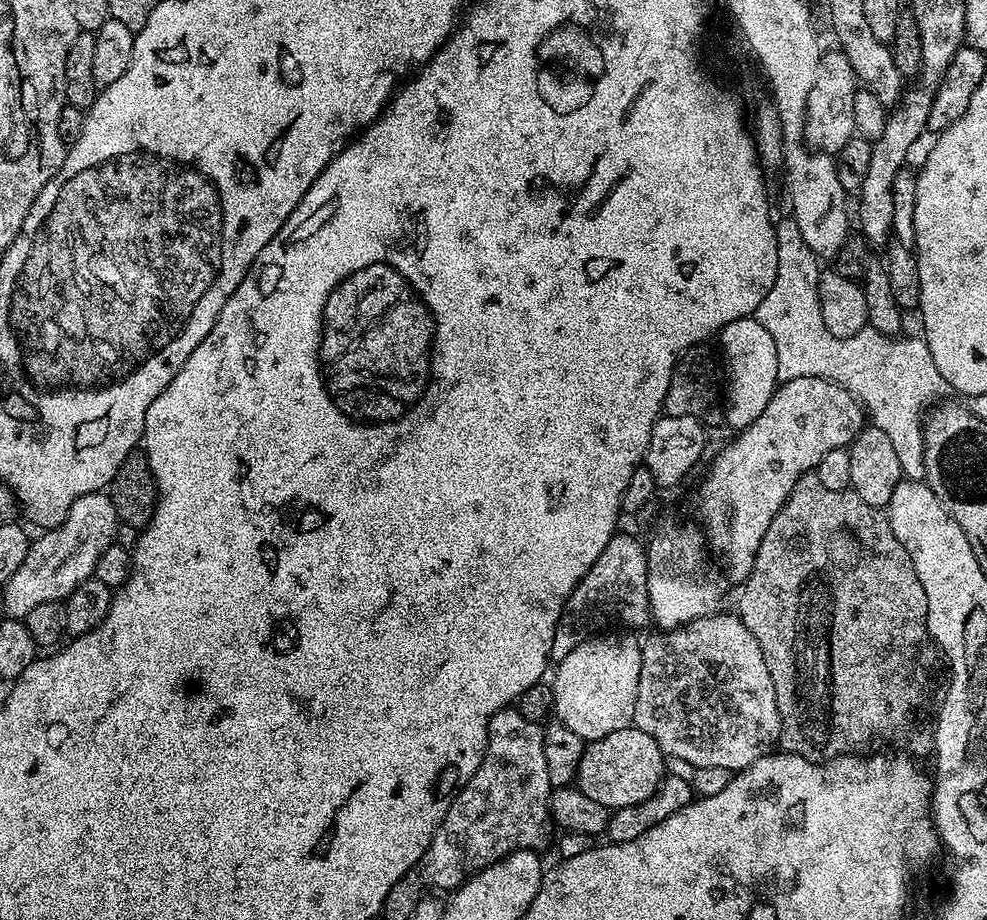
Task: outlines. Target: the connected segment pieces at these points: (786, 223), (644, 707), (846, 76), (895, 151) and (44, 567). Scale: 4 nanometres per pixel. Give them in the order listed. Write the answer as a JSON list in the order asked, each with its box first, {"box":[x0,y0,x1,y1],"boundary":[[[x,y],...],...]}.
[{"box":[754,218,949,480],"boundary":[[[791,218],[777,219],[776,245],[778,246],[778,274],[774,278],[774,286],[770,286],[770,294],[758,302],[758,310],[754,314],[758,322],[774,338],[774,347],[778,350],[778,381],[794,378],[822,378],[829,380],[840,388],[845,388],[855,400],[860,401],[871,427],[883,430],[890,438],[894,450],[898,454],[900,471],[907,479],[924,480],[924,430],[922,421],[926,409],[935,405],[943,392],[949,391],[947,382],[938,374],[938,366],[934,366],[934,358],[928,349],[928,343],[919,335],[904,340],[892,348],[892,368],[884,368],[888,364],[888,344],[883,335],[861,334],[843,340],[832,336],[826,330],[826,322],[822,322],[822,310],[818,302],[818,278],[822,271],[821,261],[806,246],[806,238],[802,238],[802,230],[798,230],[796,221]]]},{"box":[632,614,780,773],"boundary":[[[717,614],[714,616],[697,616],[688,624],[681,624],[679,628],[669,628],[667,630],[653,631],[653,636],[643,641],[640,653],[642,654],[642,670],[638,678],[638,694],[634,698],[634,714],[632,715],[633,725],[642,730],[646,734],[650,734],[650,738],[654,738],[654,742],[658,742],[658,746],[664,752],[665,757],[673,756],[674,758],[682,758],[686,762],[690,762],[693,766],[722,766],[722,770],[730,773],[741,772],[746,766],[750,766],[754,762],[758,762],[758,758],[768,755],[780,743],[780,715],[778,714],[778,702],[774,698],[774,682],[770,682],[770,670],[766,670],[766,658],[762,658],[762,646],[758,646],[758,638],[754,638],[754,634],[750,634],[750,630],[746,630],[746,626],[740,620],[739,615],[732,614],[732,616],[723,616]]]},{"box":[804,51,858,154],"boundary":[[[825,51],[820,57],[818,74],[814,74],[814,86],[810,86],[810,98],[806,98],[806,114],[804,115],[804,143],[818,152],[835,154],[846,146],[846,142],[854,135],[854,98],[858,89],[858,81],[850,62],[843,52]]]},{"box":[858,87,932,245],"boundary":[[[905,87],[899,104],[887,113],[885,129],[878,138],[872,141],[870,150],[870,166],[867,167],[866,179],[862,182],[862,190],[858,194],[860,200],[860,226],[858,232],[865,237],[869,245],[889,243],[892,233],[893,183],[898,170],[908,163],[908,151],[916,144],[920,135],[925,135],[930,118],[932,96],[924,88]]]},{"box":[2,490,116,618],"boundary":[[[101,490],[91,492],[66,514],[59,528],[44,530],[40,537],[33,539],[28,546],[26,558],[22,558],[22,566],[14,570],[12,577],[2,589],[4,596],[4,613],[8,618],[23,618],[34,610],[34,606],[42,606],[42,602],[63,602],[79,584],[93,579],[98,558],[102,550],[106,550],[116,538],[116,511],[111,495]]]}]

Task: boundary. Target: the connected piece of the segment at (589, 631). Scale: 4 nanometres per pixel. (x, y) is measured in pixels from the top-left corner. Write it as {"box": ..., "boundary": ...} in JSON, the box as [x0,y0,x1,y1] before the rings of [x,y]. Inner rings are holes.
{"box":[550,530,652,662],"boundary":[[[624,530],[606,542],[606,550],[598,554],[598,562],[586,570],[586,574],[574,586],[564,603],[558,626],[554,630],[554,646],[550,657],[558,662],[582,642],[607,633],[609,630],[636,630],[644,628],[652,620],[650,594],[648,593],[648,549],[645,541],[636,536],[627,536]]]}

